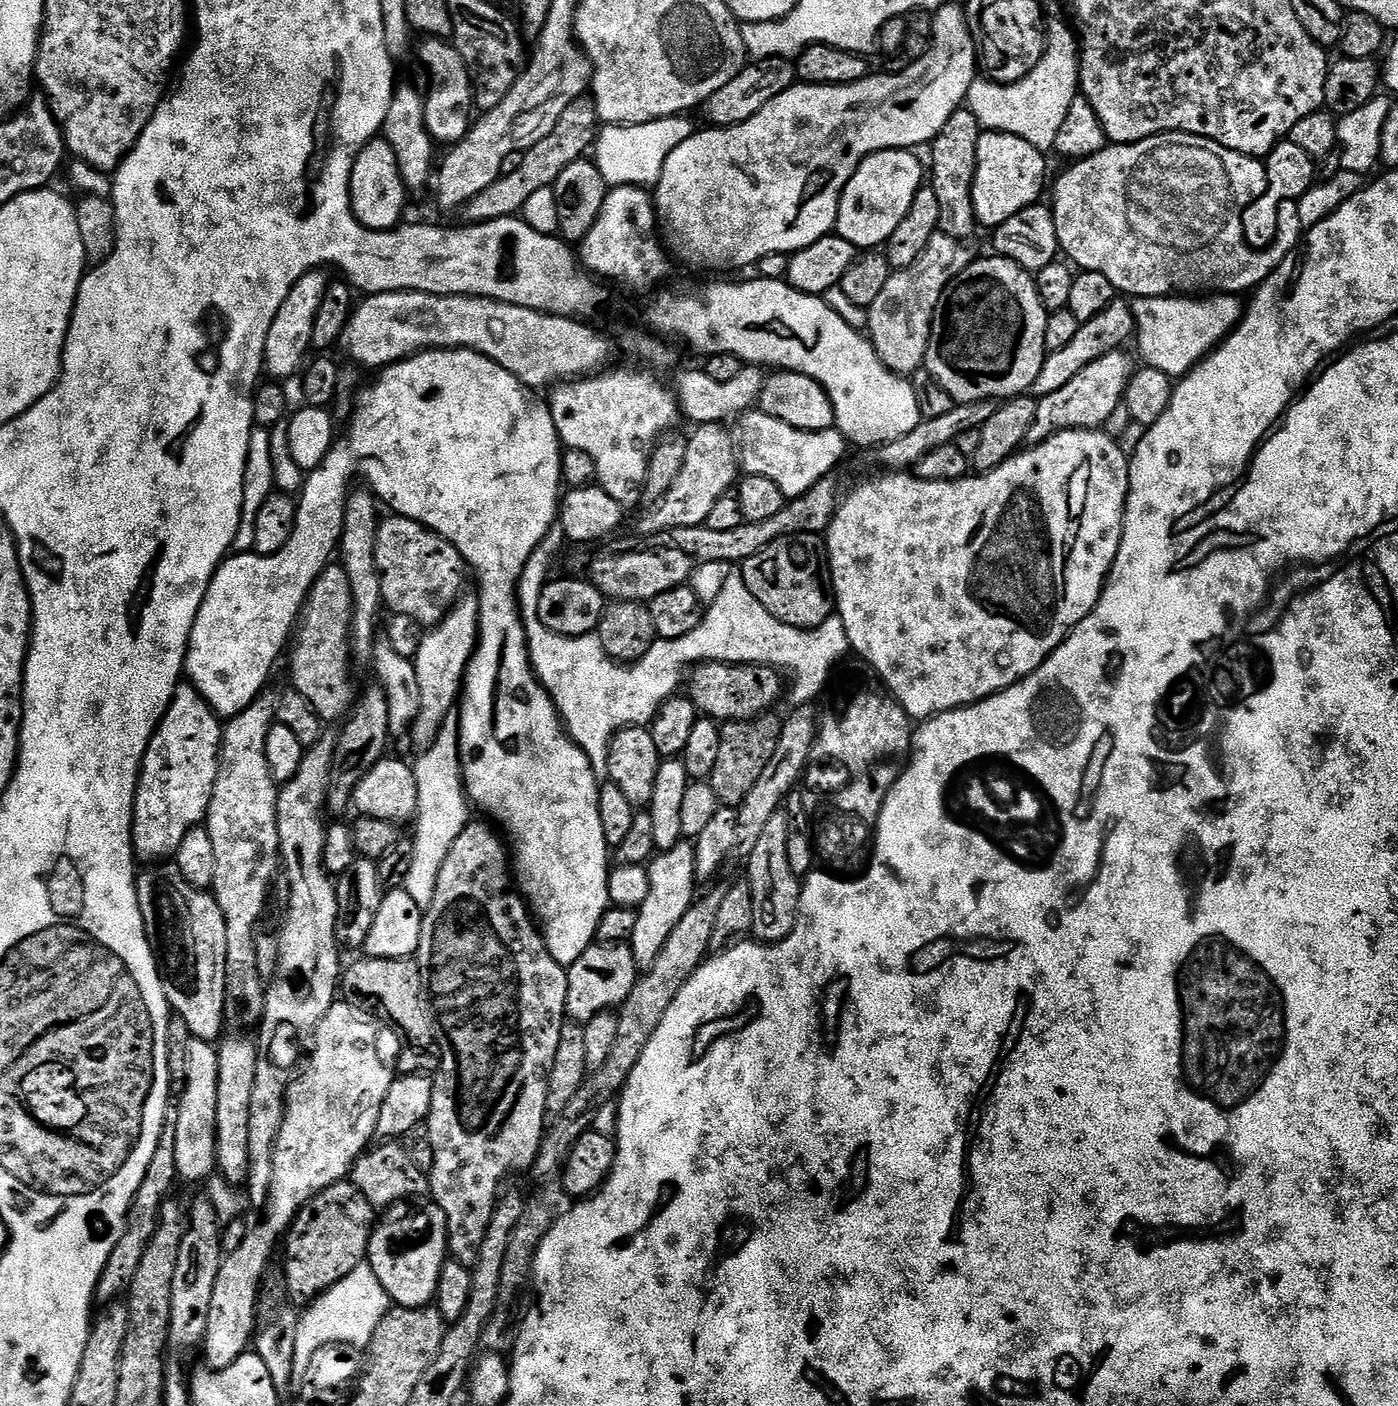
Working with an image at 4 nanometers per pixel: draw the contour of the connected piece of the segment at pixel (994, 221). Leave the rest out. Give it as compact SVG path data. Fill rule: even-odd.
M981 131L978 138L978 158L972 187L977 225L984 227L985 224L988 230L995 230L999 224L1006 222L1006 218L1014 218L1014 214L1018 214L1018 210L1026 210L1030 205L1037 203L1043 192L1045 195L1044 175L1048 172L1048 164L1044 161L1044 156L1045 153L1041 149L1030 146L1030 142L1026 142L1014 134Z

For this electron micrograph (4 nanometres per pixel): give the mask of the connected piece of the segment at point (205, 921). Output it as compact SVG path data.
M156 862L139 873L136 878L138 906L142 910L144 933L156 955L156 968L164 983L164 993L169 1009L186 1022L193 1037L198 1040L216 1042L225 1031L224 987L226 986L226 922L215 895L203 888L190 886L184 880L182 870L175 862Z

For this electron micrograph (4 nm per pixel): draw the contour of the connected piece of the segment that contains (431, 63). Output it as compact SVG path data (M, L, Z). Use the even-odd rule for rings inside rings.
M424 38L419 41L420 60L428 71L428 80L432 83L426 92L426 126L437 145L451 146L459 142L474 123L474 85L468 64L456 49L455 43L448 40Z

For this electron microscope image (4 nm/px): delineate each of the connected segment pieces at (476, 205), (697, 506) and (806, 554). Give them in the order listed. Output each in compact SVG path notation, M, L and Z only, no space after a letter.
M581 98L570 102L566 110L562 110L562 118L558 118L558 126L542 138L534 147L519 157L520 165L511 172L505 171L494 183L486 186L480 194L474 194L462 209L465 221L473 224L490 222L491 220L501 220L507 216L515 217L526 206L526 201L530 199L537 190L542 190L555 184L558 174L570 166L570 162L581 159L584 152L593 147L598 135L598 117L596 114L596 102L591 98Z
M723 423L701 424L695 429L696 433L693 436L687 437L688 445L686 446L686 458L682 462L682 472L678 474L678 478L674 478L674 484L670 486L670 490L655 501L656 508L650 509L641 518L640 528L638 528L639 535L649 536L655 532L665 532L671 528L701 526L710 514L714 502L718 502L718 498L729 495L730 489L738 480L738 444L733 433L731 436L724 428L727 427Z
M796 532L793 536L778 538L766 546L754 558L745 560L742 565L744 581L784 624L795 628L817 628L822 626L834 614L834 597L832 595L832 572L828 569L828 550L825 541L814 532Z

